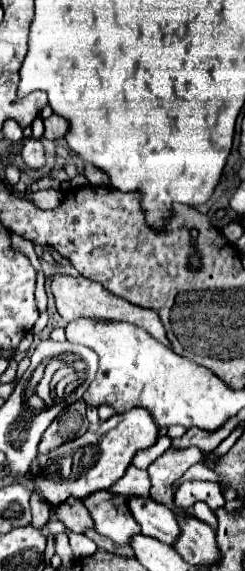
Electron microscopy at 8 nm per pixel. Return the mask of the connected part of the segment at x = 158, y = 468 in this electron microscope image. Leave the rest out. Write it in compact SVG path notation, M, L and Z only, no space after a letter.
M168 448L162 456L158 456L150 466L148 466L148 474L152 480L152 488L150 488L150 496L160 502L170 506L176 514L182 514L184 510L176 508L172 504L174 492L172 492L172 484L176 478L180 478L192 464L202 460L202 452L200 448Z

